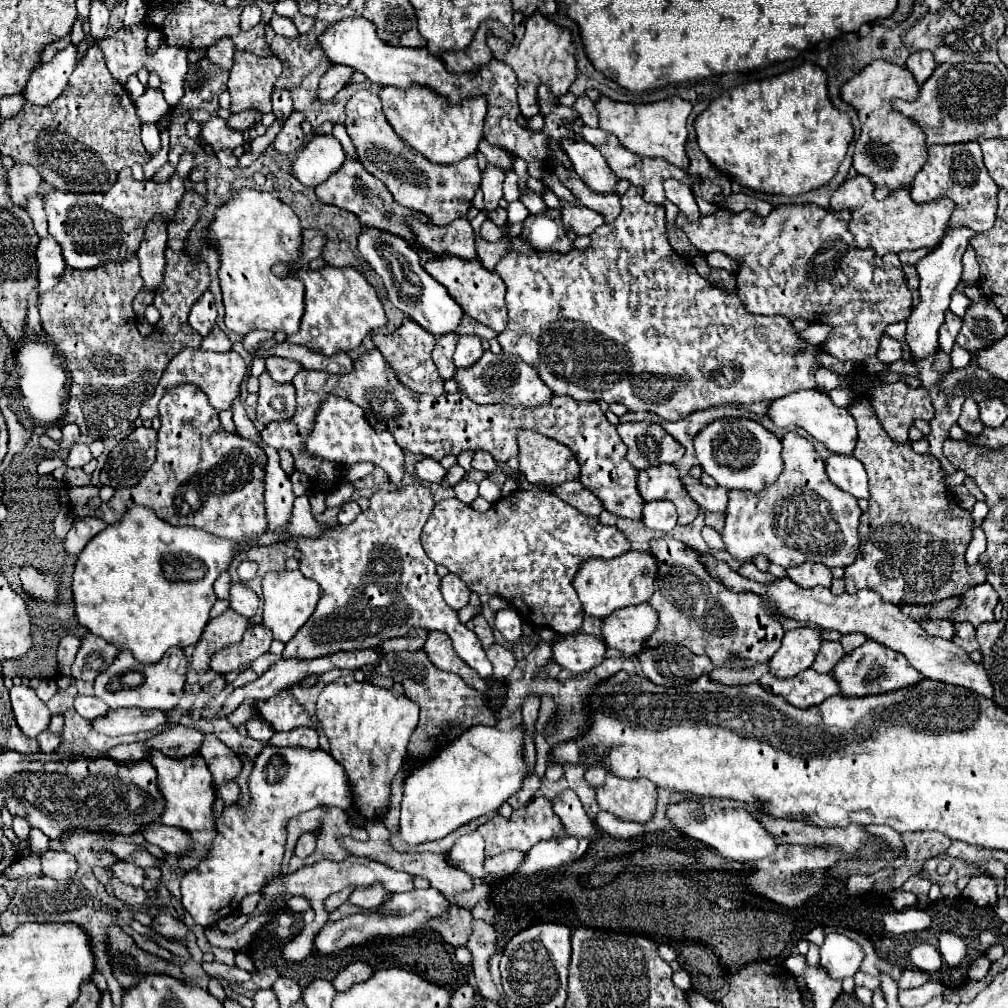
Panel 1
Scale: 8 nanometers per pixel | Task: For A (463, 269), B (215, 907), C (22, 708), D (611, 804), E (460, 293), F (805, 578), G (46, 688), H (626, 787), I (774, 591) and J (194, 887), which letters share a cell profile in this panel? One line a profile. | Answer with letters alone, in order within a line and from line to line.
A E
B J
C
D H
F
G
I

